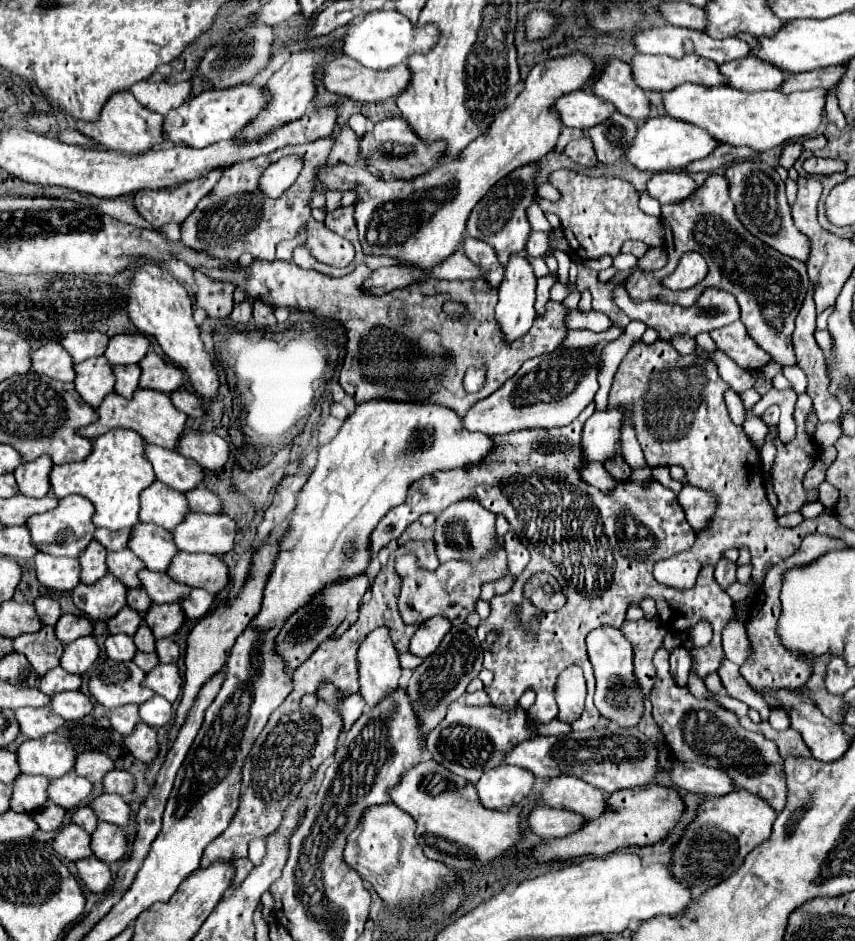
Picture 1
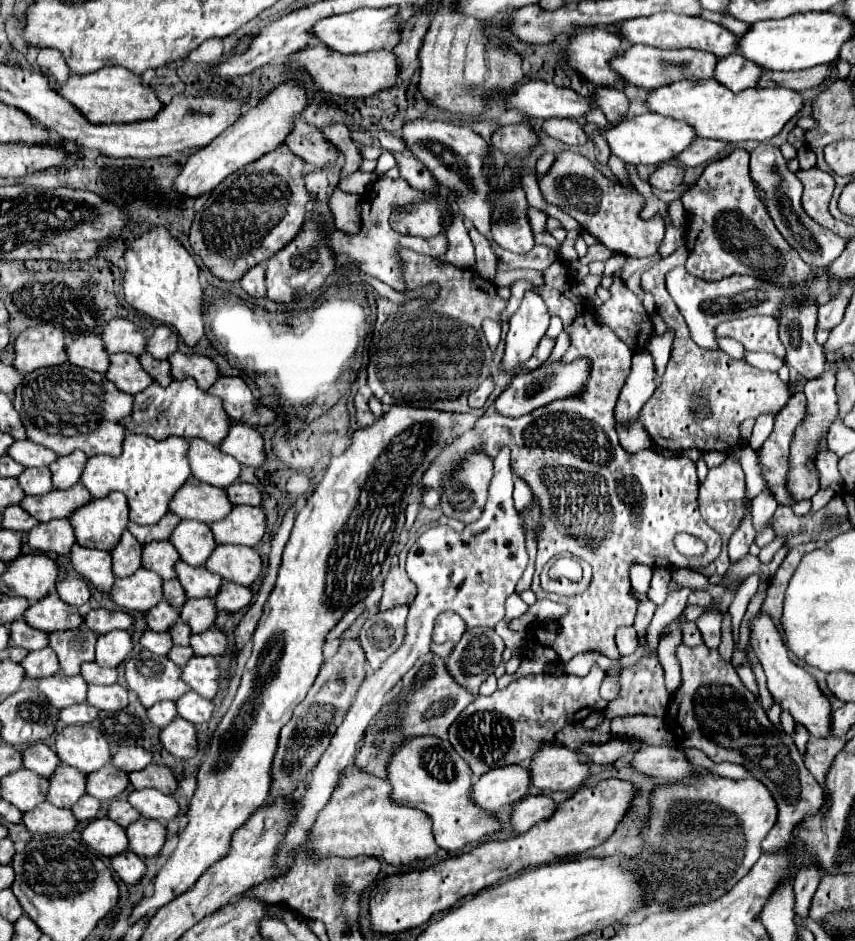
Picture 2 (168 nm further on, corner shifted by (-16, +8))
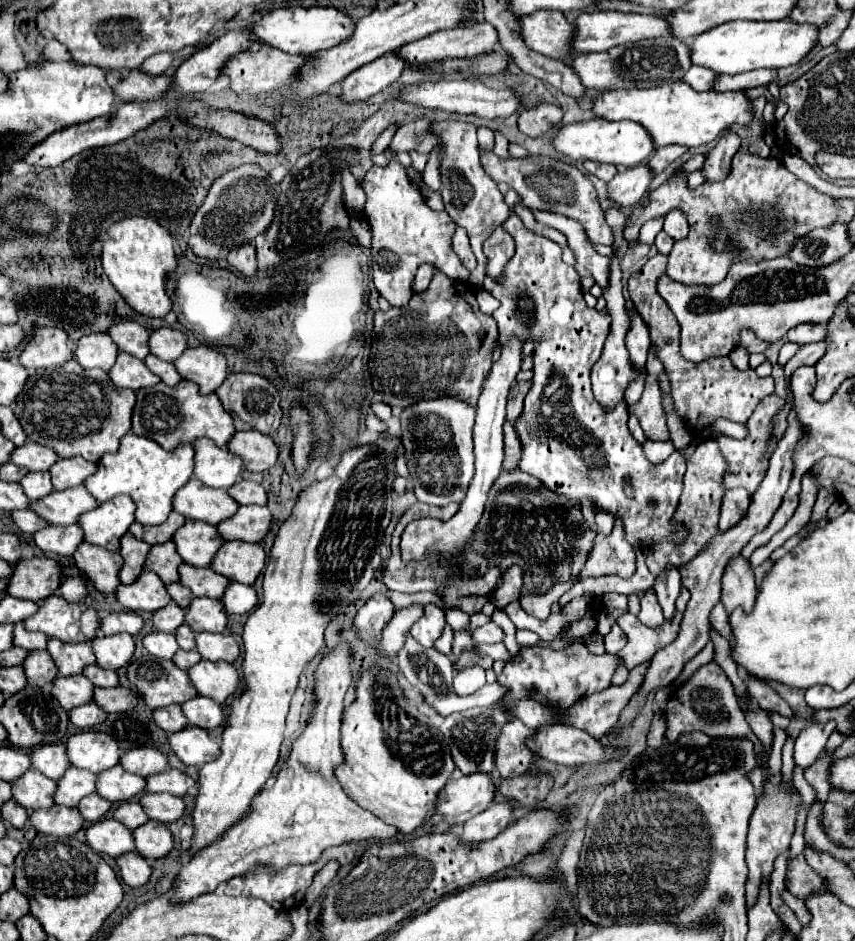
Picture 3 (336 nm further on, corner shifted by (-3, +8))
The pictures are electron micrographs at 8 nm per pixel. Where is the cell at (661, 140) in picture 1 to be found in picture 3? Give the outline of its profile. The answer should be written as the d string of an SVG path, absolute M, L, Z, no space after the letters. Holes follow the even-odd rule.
M589 119L579 123L561 125L551 141L553 149L557 153L567 155L573 163L575 161L599 161L599 163L613 163L613 165L625 165L633 167L651 155L651 137L647 137L647 131L639 127L635 121L605 121L605 119Z

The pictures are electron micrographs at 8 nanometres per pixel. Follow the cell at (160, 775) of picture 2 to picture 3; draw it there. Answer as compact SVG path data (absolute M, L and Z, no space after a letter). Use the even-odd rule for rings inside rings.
M169 769L167 773L157 773L153 777L147 777L147 791L149 793L171 793L177 797L185 797L187 791L195 785L195 779L191 779L187 773L181 773L177 769Z

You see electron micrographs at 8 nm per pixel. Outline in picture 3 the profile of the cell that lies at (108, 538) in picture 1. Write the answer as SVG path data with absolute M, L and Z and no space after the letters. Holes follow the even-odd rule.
M171 513L171 517L169 517L163 525L147 527L147 525L141 525L141 523L133 523L129 531L131 531L135 537L139 537L141 541L147 541L147 543L151 543L151 545L159 545L159 543L169 541L169 539L175 535L175 531L185 525L185 521L187 521L187 519L185 519L183 515Z

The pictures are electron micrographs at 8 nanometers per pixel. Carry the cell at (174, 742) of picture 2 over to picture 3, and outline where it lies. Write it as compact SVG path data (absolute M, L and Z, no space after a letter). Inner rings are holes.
M187 727L183 733L171 733L169 743L185 765L205 765L221 755L219 743L201 727Z

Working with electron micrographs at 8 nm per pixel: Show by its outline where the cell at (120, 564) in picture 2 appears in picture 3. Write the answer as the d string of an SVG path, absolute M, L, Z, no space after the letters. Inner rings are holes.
M127 533L121 541L121 549L119 553L123 553L123 569L119 571L119 577L121 577L121 583L123 585L131 585L139 579L141 571L143 571L143 563L149 555L149 549L151 545L147 545L145 541L137 539L137 537L131 537L131 533Z

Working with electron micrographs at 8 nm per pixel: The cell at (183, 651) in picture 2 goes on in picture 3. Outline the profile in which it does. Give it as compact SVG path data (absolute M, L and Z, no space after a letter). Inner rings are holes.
M181 651L181 653L177 653L173 659L175 659L175 665L179 665L179 669L189 669L189 667L193 667L195 663L199 663L201 655L199 655L197 651Z

